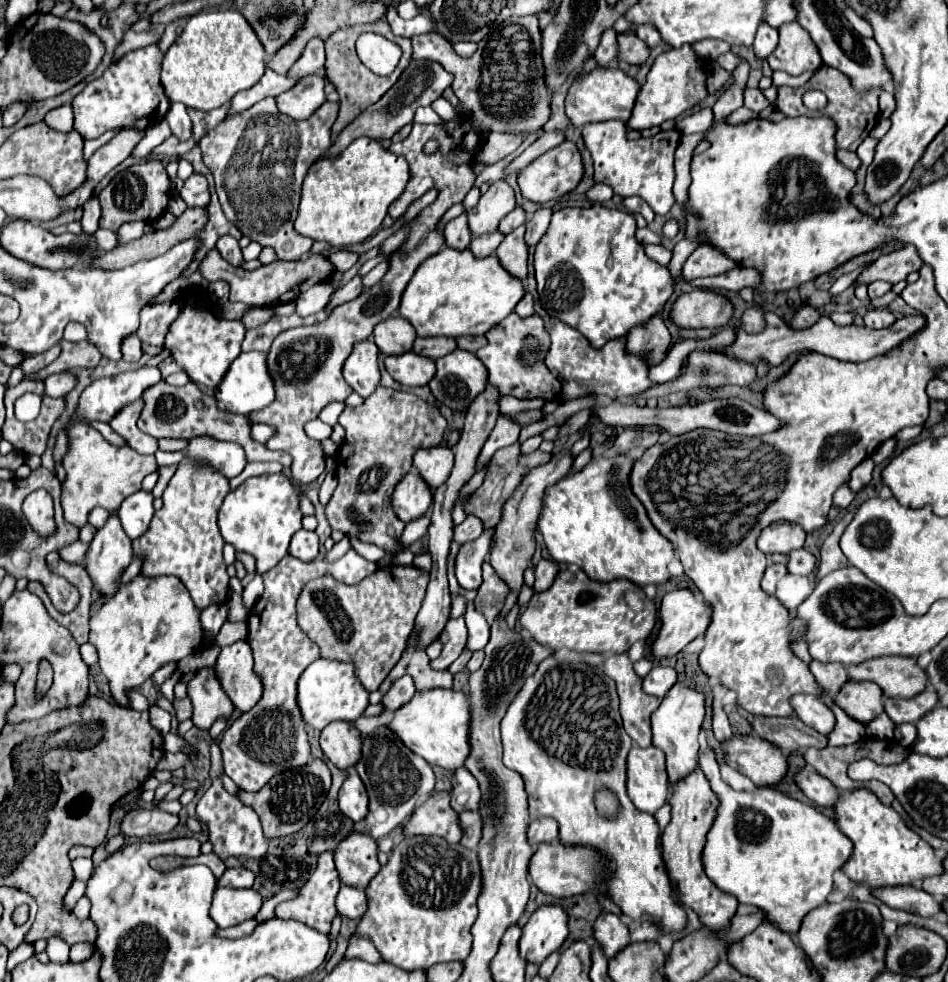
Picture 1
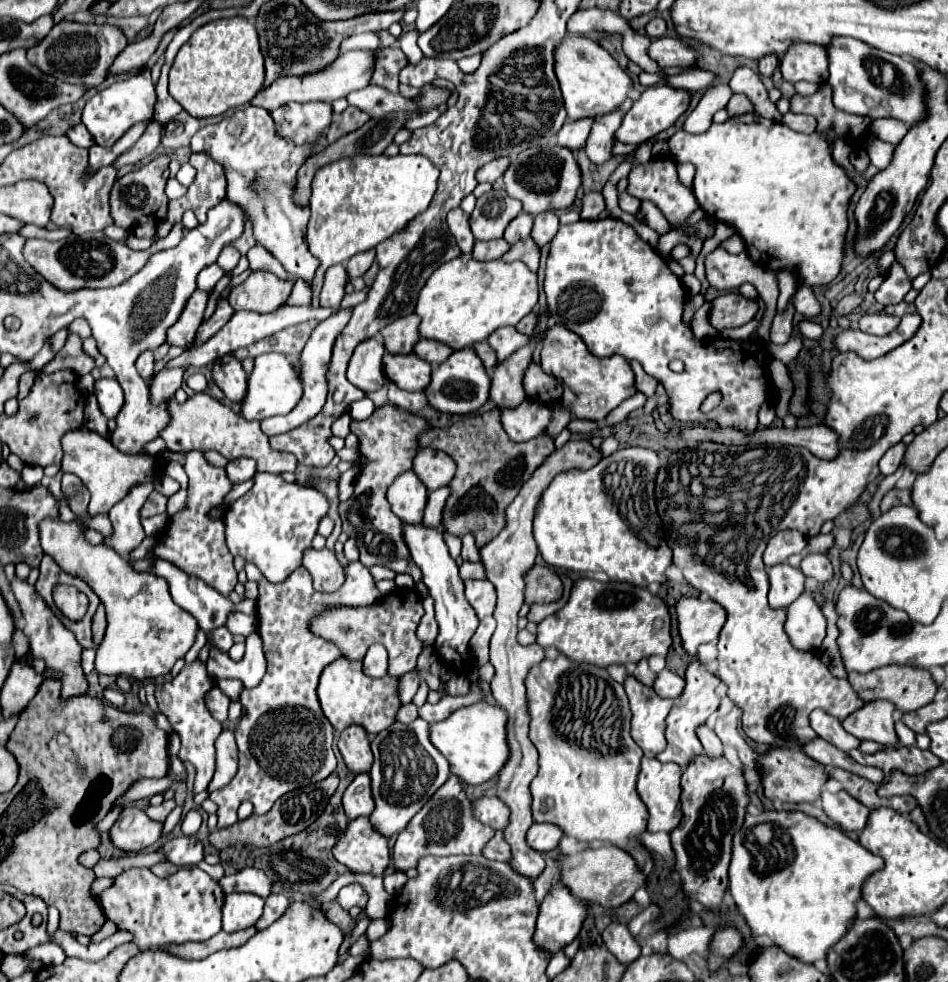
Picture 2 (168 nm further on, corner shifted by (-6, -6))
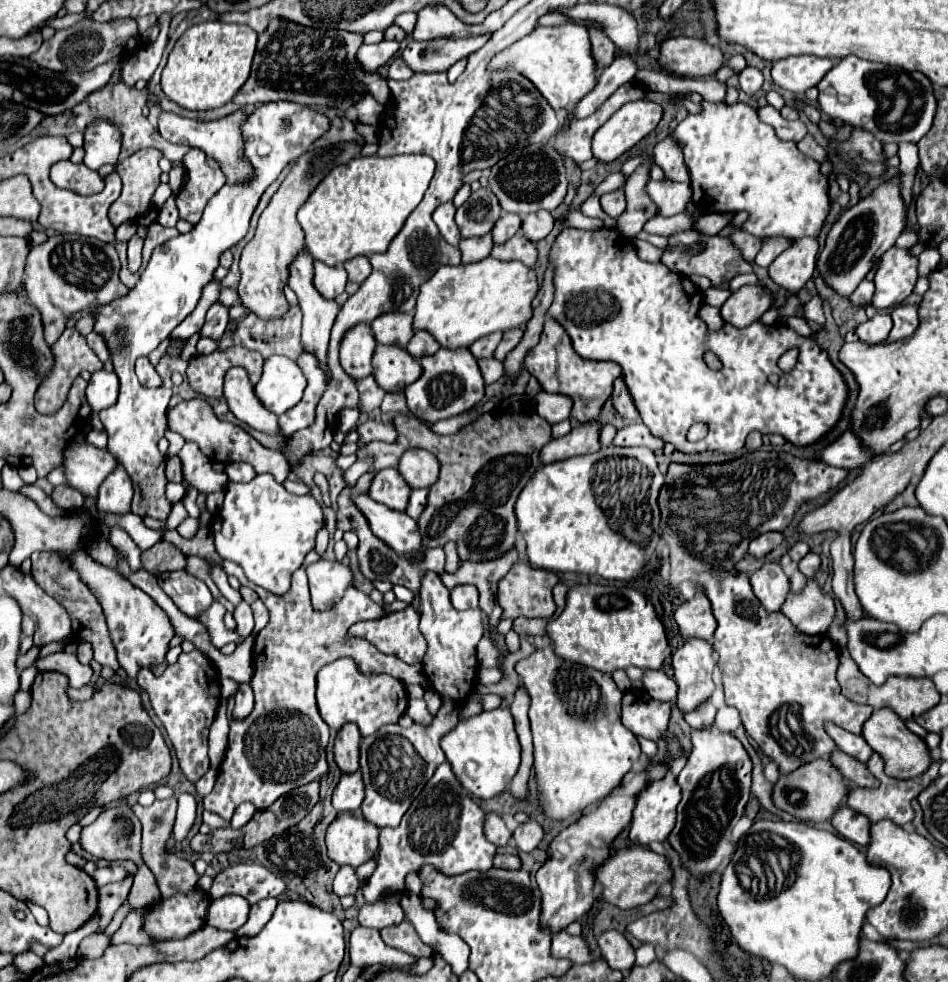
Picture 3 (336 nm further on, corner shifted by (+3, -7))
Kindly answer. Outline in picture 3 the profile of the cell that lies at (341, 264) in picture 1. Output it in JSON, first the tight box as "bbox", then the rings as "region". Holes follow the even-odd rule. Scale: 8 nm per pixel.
{"bbox":[344,257,372,283],"region":[[[368,257],[350,259],[350,263],[344,263],[344,269],[348,271],[348,281],[354,281],[354,283],[362,283],[372,271]]]}

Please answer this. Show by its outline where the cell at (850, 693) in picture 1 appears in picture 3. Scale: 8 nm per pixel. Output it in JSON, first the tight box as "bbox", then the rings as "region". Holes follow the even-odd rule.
{"bbox":[862,707,930,779],"region":[[[888,707],[876,709],[870,715],[870,719],[866,719],[866,723],[862,725],[862,737],[876,753],[882,755],[882,759],[886,763],[886,773],[890,777],[910,779],[910,777],[924,773],[930,765],[930,757],[928,757],[928,749],[926,749],[924,741],[920,737],[916,737],[914,733],[910,733],[906,729],[904,721],[898,715],[894,715],[894,711],[890,711]]]}

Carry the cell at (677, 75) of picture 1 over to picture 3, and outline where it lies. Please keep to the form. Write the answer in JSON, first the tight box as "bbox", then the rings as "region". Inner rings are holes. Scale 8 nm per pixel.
{"bbox":[592,99,664,163],"region":[[[638,99],[630,101],[614,113],[606,125],[602,125],[592,139],[592,153],[596,159],[608,163],[634,147],[650,131],[656,129],[664,115],[662,105]]]}

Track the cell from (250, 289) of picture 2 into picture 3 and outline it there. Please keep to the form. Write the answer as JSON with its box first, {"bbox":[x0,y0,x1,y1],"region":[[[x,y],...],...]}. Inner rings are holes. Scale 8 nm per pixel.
{"bbox":[238,141,362,319],"region":[[[342,141],[332,147],[324,149],[312,149],[304,153],[290,169],[286,179],[282,181],[280,189],[264,209],[258,221],[258,229],[254,237],[246,243],[240,259],[240,283],[238,283],[238,295],[240,303],[248,307],[252,313],[256,313],[262,319],[272,319],[282,315],[284,311],[274,311],[274,307],[284,307],[284,293],[282,287],[287,284],[289,265],[298,255],[298,251],[304,247],[304,235],[302,227],[298,227],[296,213],[300,205],[306,201],[306,197],[316,189],[316,185],[326,177],[334,165],[348,163],[350,159],[358,157],[362,151],[362,145],[358,141]]]}

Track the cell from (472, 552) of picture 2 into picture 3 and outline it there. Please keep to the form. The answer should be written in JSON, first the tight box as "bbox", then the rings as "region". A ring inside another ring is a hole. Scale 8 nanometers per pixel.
{"bbox":[444,543,462,573],"region":[[[446,543],[446,545],[444,545],[444,551],[446,551],[446,571],[448,571],[448,573],[458,571],[458,567],[462,565],[462,561],[458,559],[456,543]]]}

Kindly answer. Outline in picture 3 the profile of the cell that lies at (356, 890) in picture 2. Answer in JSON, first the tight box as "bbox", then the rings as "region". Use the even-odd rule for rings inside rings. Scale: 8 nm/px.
{"bbox":[334,867,360,897],"region":[[[340,867],[338,875],[334,877],[334,893],[338,897],[344,897],[344,895],[356,895],[360,887],[360,881],[356,877],[356,871],[354,867]]]}

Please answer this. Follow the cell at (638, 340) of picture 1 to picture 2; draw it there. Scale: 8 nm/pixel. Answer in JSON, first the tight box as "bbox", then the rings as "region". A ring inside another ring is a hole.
{"bbox":[629,360,657,398],"region":[[[631,360],[629,364],[631,364],[631,370],[633,370],[633,374],[635,374],[635,388],[637,388],[639,392],[643,392],[647,398],[651,398],[651,396],[655,394],[657,384],[653,382],[653,378],[647,378],[647,374],[643,374],[639,362]]]}

